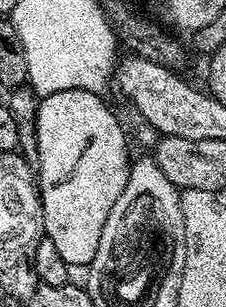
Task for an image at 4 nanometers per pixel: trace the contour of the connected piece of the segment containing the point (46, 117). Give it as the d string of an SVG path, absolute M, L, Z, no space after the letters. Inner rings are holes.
M61 90L42 97L37 110L37 187L43 203L43 230L46 239L57 246L68 266L89 266L93 262L109 210L113 210L117 198L121 198L121 190L125 190L131 169L133 156L127 153L127 136L103 99L100 93L89 90Z

